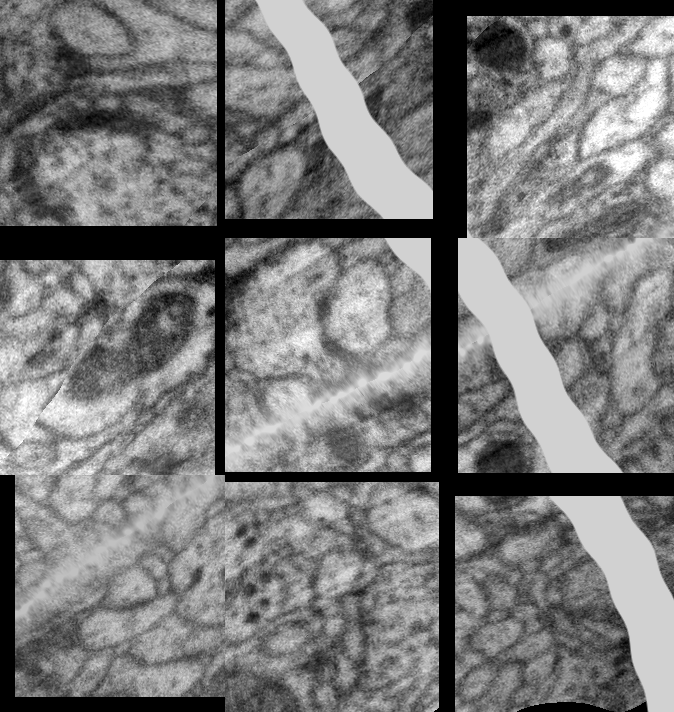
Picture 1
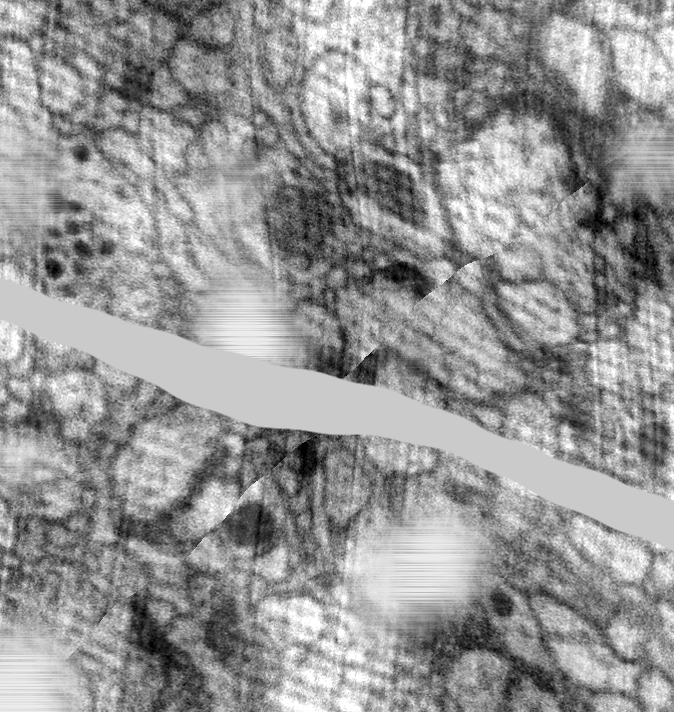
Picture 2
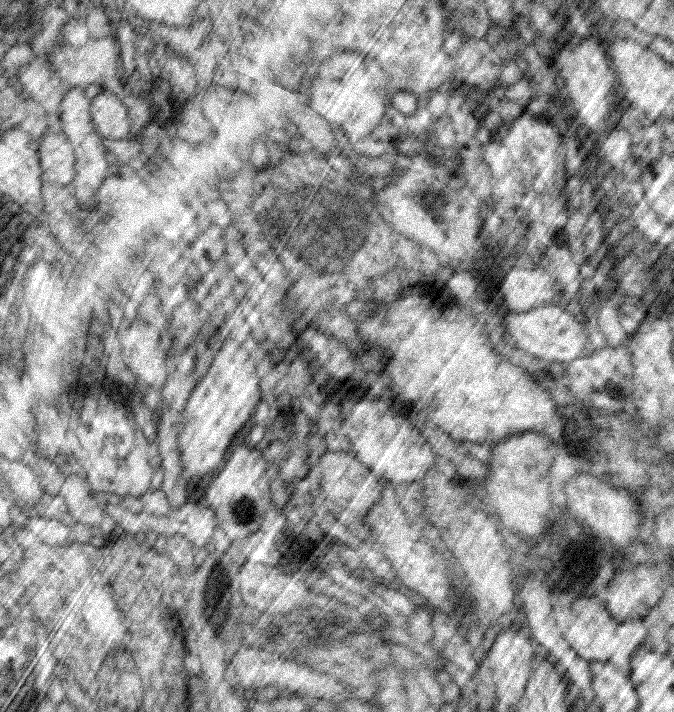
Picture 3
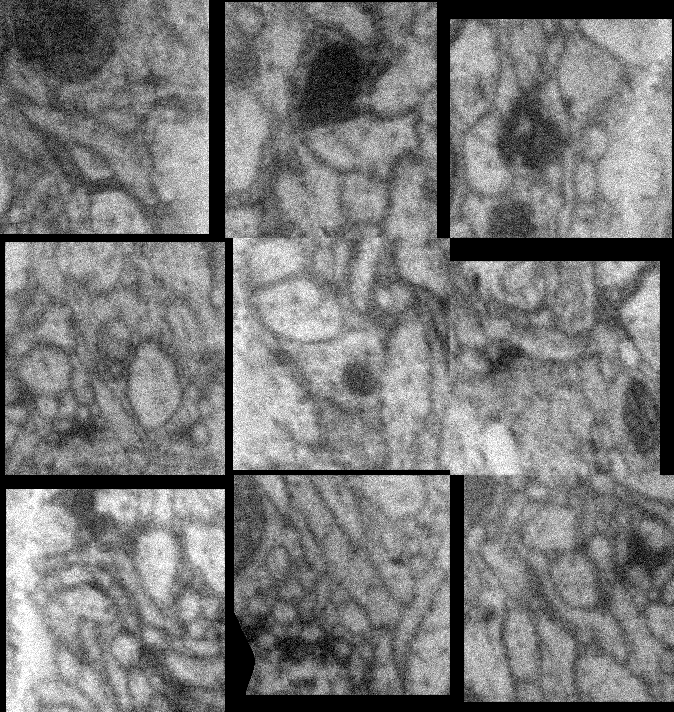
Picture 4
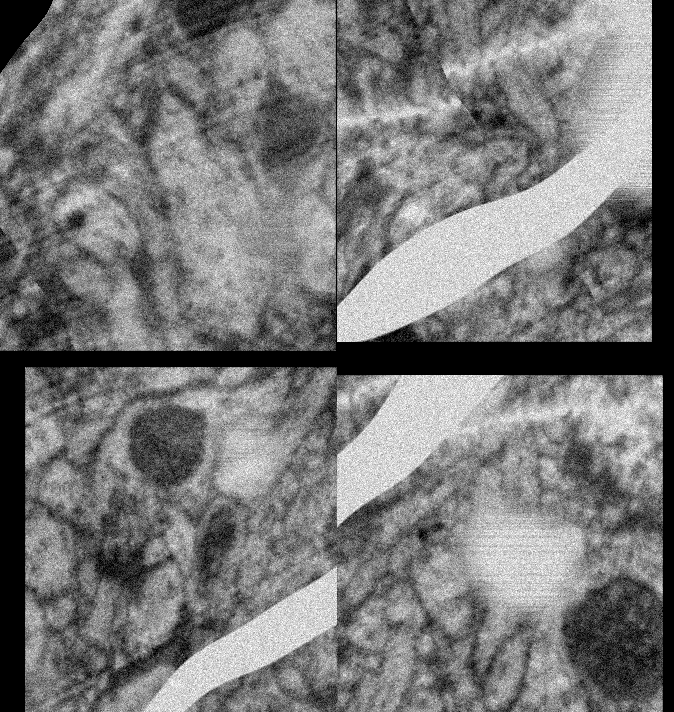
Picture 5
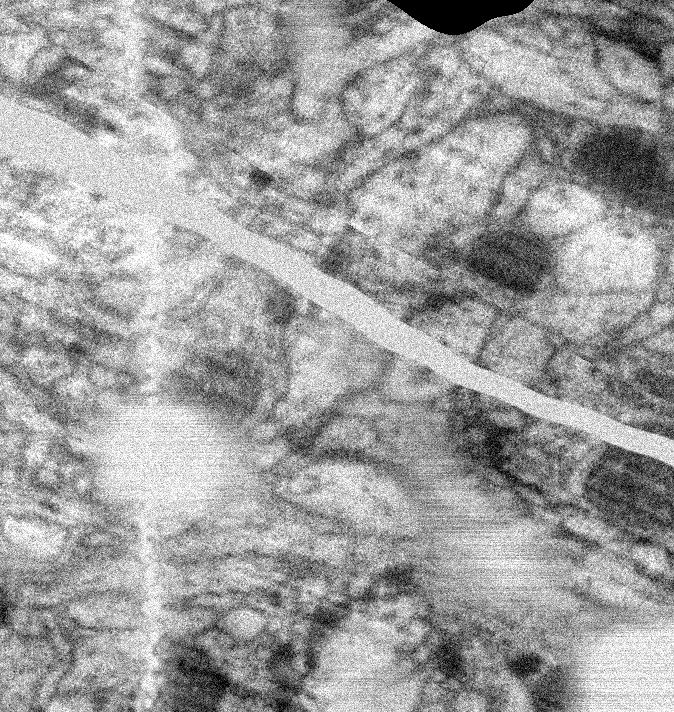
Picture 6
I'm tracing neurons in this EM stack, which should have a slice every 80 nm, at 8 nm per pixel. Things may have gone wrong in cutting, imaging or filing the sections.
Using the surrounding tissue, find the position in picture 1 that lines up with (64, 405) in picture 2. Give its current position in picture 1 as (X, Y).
(351, 578)

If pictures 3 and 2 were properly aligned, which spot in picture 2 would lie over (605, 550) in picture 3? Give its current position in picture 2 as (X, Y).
(608, 588)

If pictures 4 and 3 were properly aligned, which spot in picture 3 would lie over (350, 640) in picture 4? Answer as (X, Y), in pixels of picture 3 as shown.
(143, 390)

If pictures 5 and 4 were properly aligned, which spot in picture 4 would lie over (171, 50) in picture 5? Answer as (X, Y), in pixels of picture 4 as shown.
(347, 17)

